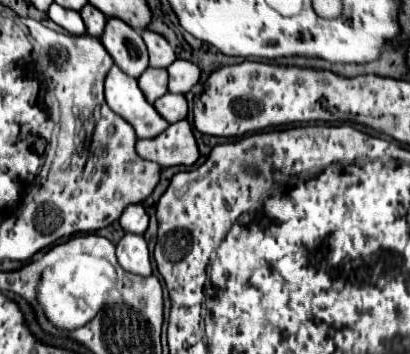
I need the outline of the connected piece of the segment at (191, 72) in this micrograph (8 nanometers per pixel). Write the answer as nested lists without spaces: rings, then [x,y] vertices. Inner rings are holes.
[[[176,60],[172,66],[168,66],[170,74],[170,92],[172,94],[186,94],[192,90],[192,86],[200,80],[200,68],[188,60]]]

